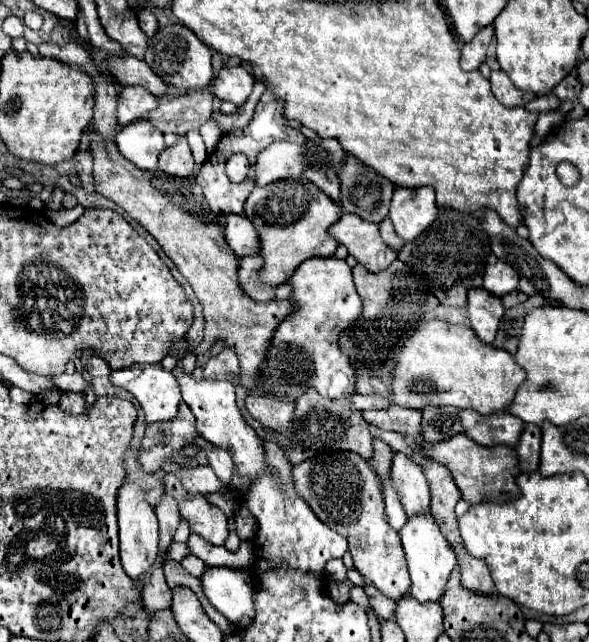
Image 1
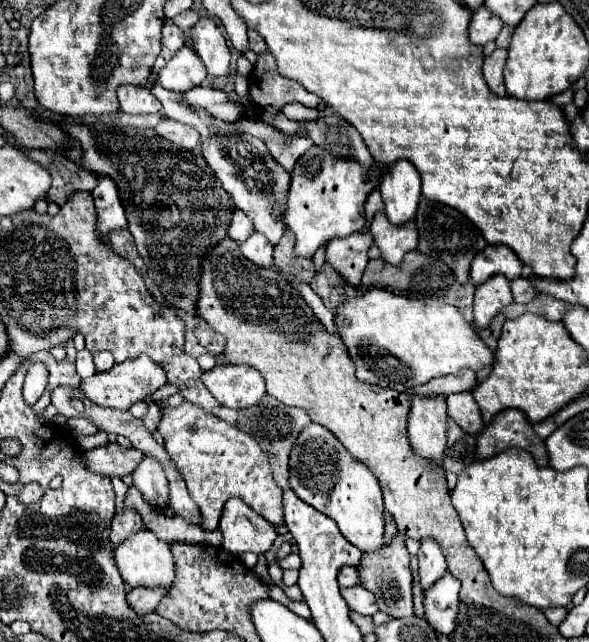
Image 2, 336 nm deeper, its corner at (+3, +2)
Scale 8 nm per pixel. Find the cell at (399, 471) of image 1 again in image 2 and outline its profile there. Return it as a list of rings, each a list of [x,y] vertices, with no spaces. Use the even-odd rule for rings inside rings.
[[[422,539],[420,551],[418,551],[418,561],[420,561],[422,589],[428,589],[448,569],[444,553],[442,553],[440,545],[434,539]]]

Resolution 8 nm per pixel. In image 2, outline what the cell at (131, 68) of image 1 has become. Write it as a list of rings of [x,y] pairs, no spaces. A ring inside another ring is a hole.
[[[198,85],[192,91],[184,93],[184,101],[194,107],[194,109],[204,109],[206,113],[210,113],[216,119],[222,121],[236,121],[240,117],[244,117],[238,109],[236,103],[228,101],[226,93],[214,87],[206,87],[206,85]]]

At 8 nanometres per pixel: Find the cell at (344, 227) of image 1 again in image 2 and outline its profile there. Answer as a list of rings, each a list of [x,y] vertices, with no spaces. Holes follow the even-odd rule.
[[[376,213],[370,223],[370,235],[374,237],[374,245],[380,249],[382,259],[386,263],[400,263],[400,259],[416,249],[418,243],[418,231],[414,221],[408,221],[406,225],[392,225],[388,223],[384,213]]]

